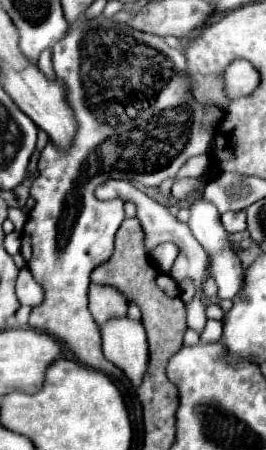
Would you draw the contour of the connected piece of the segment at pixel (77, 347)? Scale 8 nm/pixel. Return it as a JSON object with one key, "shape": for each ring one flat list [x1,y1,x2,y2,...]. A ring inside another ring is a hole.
{"shape":[[96,17,92,21,78,19,70,27,70,33,52,47,52,63,56,77,66,87,66,101,74,111,78,129,66,149,58,149,52,141,48,141,38,161,38,177,30,187,30,197,36,205,28,213,20,253,36,283,40,283,46,291,44,303,32,309,30,327,50,331,48,335,66,343,82,365,104,371,116,381,124,381,124,373,102,355,100,327,88,311,90,275,96,267,110,261,114,253,114,235,124,221,124,203,120,199,98,201,94,197,94,189,106,179,120,175,120,165,136,165,128,159,144,159,144,163,138,161,138,165,148,165,152,187,158,187,164,179,176,177,186,159,208,153,214,135,212,129,202,129,202,105,198,105,188,91,184,71,186,59,182,57,182,51,168,47,160,37,138,33,128,25,120,25,104,17]]}

